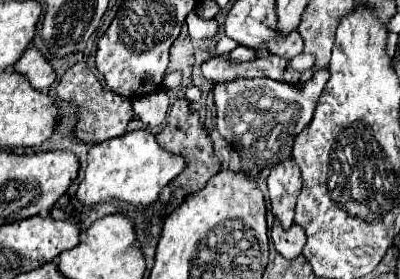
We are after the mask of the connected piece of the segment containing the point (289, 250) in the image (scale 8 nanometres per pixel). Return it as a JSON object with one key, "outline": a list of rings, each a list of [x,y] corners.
{"outline":[[[276,221],[272,227],[272,241],[276,251],[284,257],[284,259],[296,259],[306,243],[306,235],[298,225],[292,225],[288,231],[284,231],[280,227],[280,223]]]}

